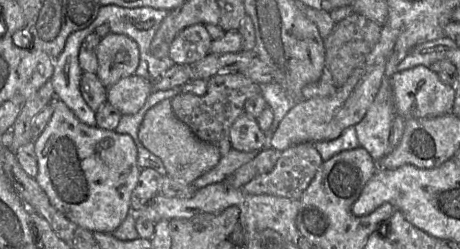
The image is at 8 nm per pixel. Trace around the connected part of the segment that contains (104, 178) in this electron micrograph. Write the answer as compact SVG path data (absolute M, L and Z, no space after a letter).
M57 97L50 104L54 107L53 115L44 131L34 140L38 162L35 180L51 204L69 220L92 233L113 233L131 212L131 194L141 172L137 146L128 134L84 124Z

